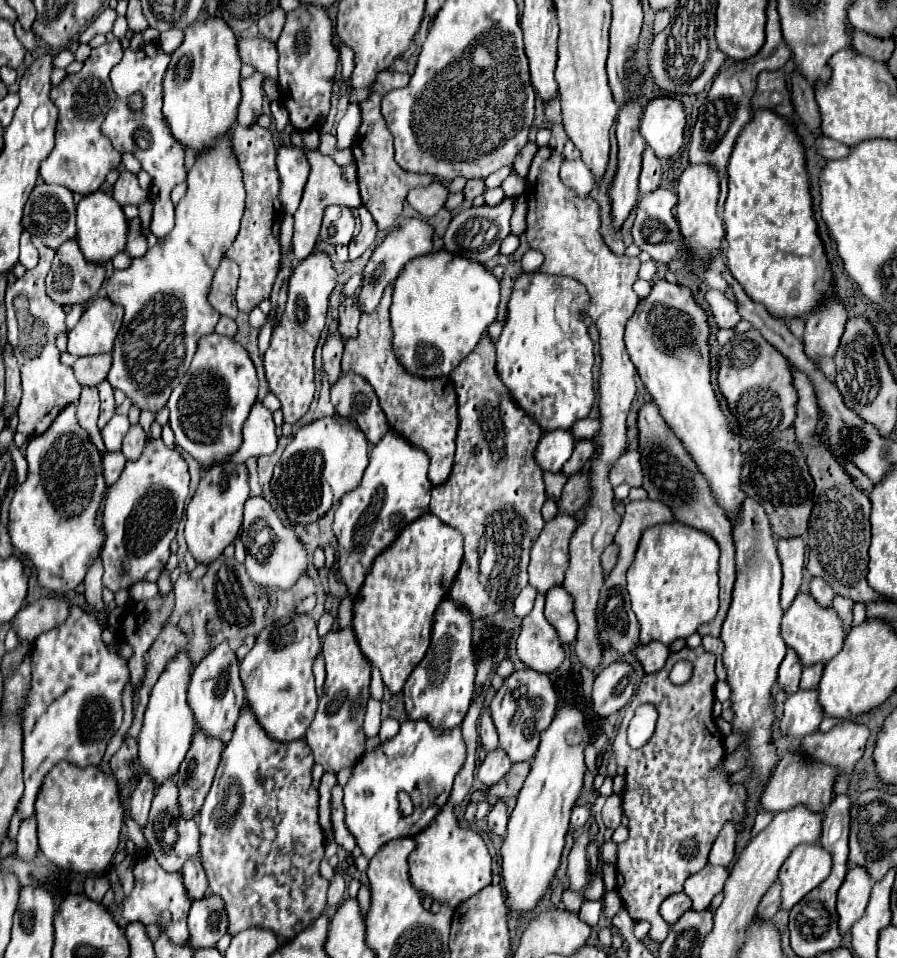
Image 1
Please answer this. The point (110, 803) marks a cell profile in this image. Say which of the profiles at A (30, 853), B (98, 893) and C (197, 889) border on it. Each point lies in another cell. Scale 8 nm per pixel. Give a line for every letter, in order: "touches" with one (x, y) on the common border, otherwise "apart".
A: touches (36, 832)
B: touches (95, 873)
C: apart

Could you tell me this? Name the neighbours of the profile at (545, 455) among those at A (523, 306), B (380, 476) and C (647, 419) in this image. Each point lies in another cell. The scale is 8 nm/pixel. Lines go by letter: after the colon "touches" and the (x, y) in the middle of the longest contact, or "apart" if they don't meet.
A: touches (556, 429)
B: apart
C: apart

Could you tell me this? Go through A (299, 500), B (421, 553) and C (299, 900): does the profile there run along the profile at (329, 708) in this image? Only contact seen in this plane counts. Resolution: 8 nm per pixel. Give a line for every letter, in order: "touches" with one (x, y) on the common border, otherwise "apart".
A: apart
B: touches (359, 646)
C: touches (311, 751)

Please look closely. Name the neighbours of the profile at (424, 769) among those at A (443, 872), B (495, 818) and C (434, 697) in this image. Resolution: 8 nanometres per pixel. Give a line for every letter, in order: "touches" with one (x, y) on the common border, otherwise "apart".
A: touches (432, 819)
B: apart
C: touches (432, 725)

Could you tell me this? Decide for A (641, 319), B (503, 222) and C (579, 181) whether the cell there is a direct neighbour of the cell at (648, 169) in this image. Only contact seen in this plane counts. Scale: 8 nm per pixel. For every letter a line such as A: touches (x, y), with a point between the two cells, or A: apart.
A: apart
B: apart
C: apart

